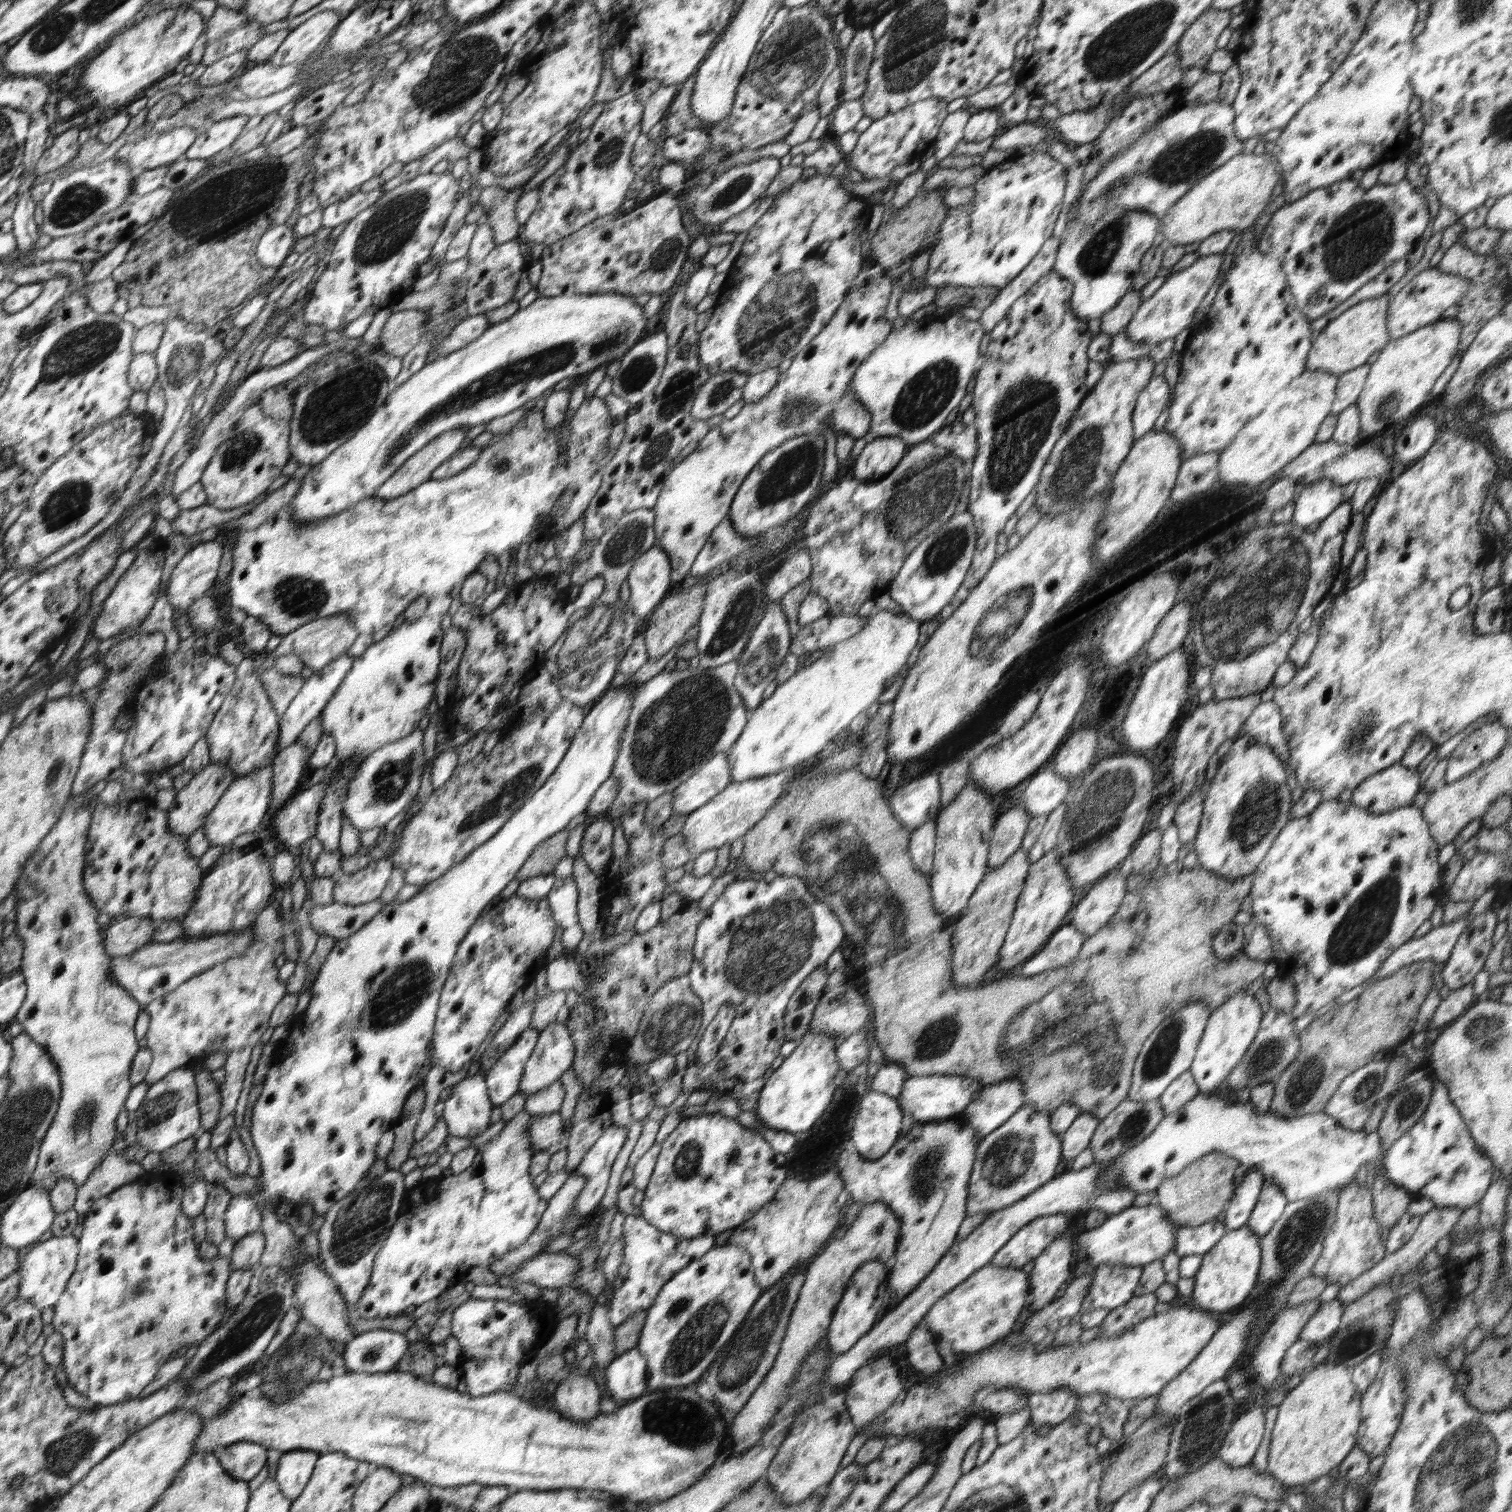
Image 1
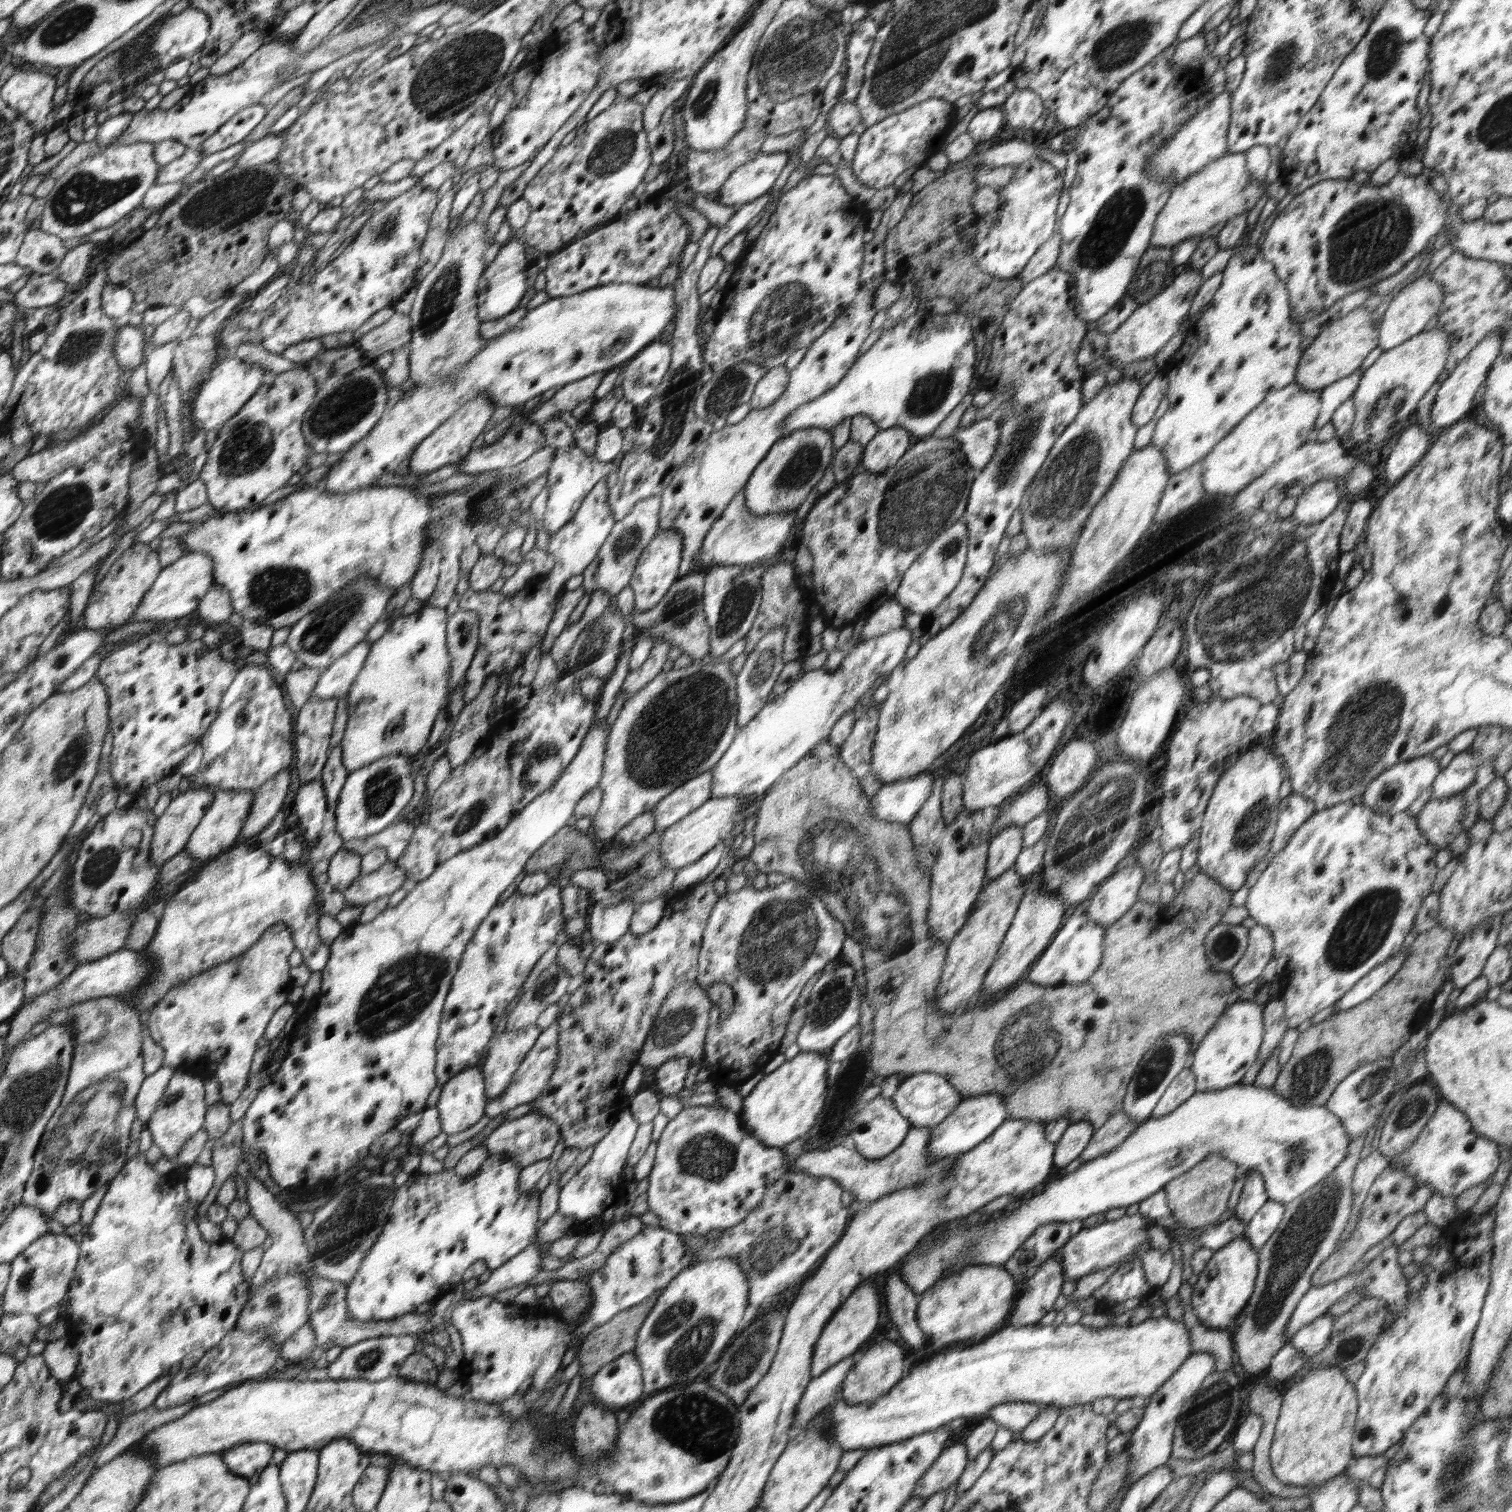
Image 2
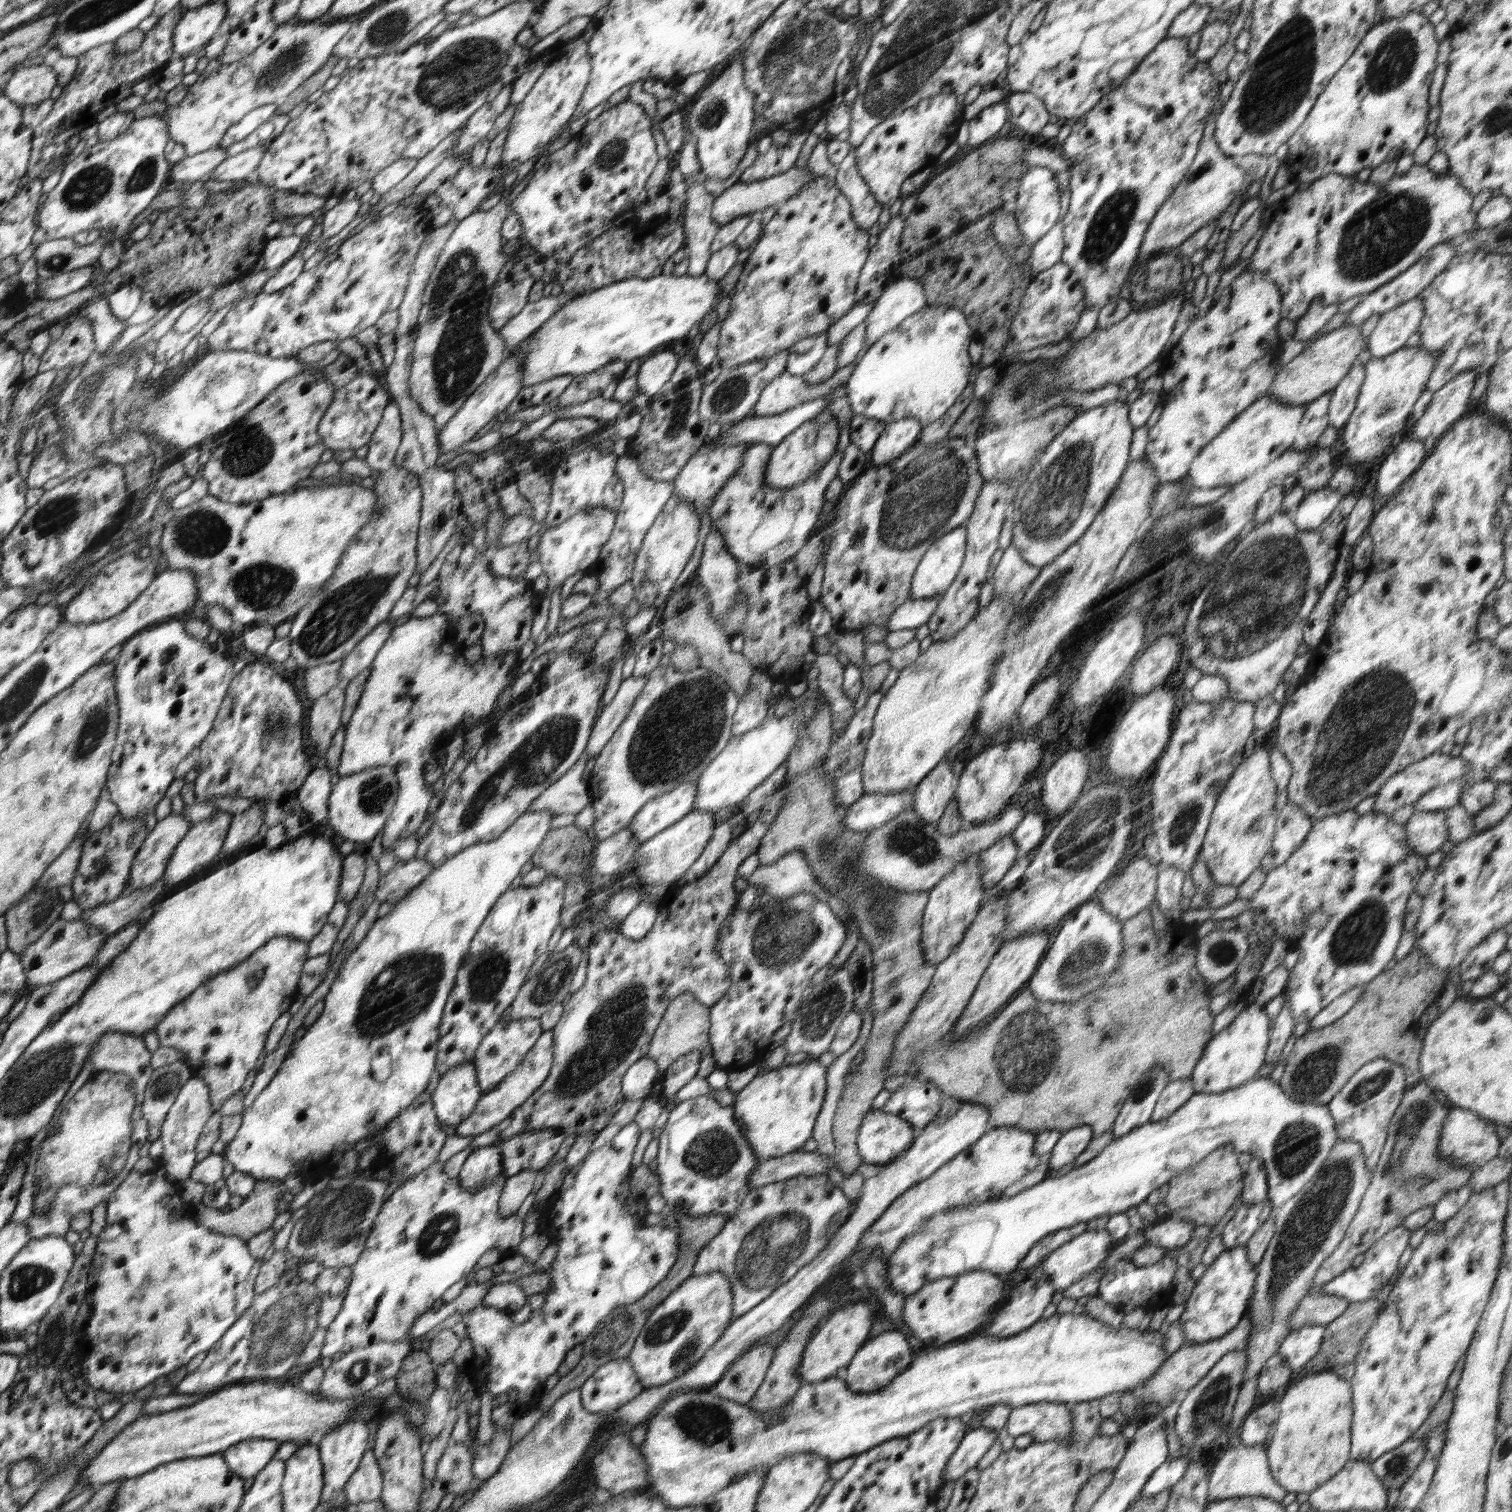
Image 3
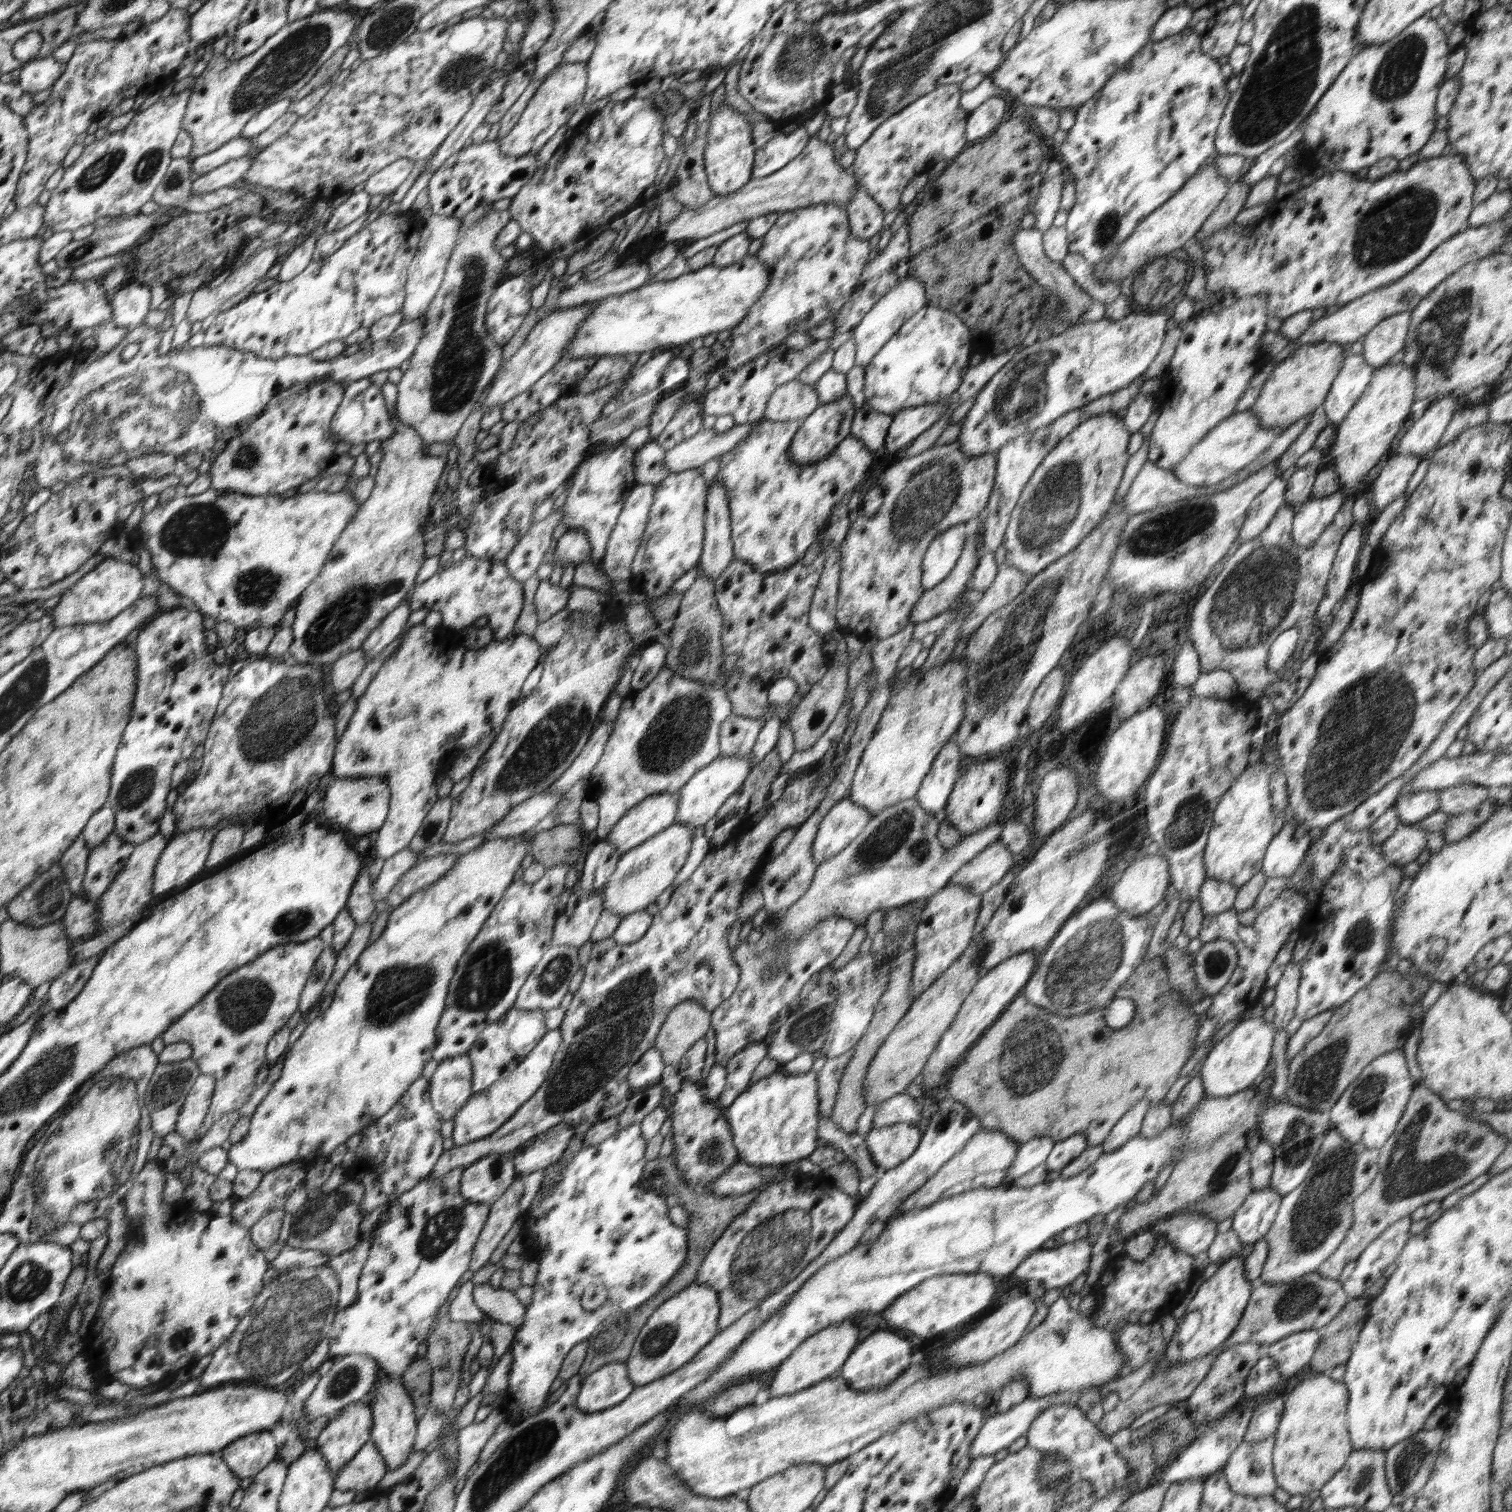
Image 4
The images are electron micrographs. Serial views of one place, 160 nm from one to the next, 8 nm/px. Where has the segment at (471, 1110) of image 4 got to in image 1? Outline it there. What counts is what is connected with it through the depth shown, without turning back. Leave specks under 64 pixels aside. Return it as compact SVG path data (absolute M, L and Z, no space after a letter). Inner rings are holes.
M554 1020L540 1031L519 1084L520 1093L537 1093L571 1068L575 1057L574 1041L564 1022Z

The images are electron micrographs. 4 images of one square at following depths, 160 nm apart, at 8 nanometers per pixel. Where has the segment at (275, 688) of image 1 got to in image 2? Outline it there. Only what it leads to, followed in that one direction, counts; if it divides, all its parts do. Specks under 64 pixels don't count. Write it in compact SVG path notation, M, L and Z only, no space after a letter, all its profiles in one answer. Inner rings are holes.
M304 667L298 671L289 671L281 677L286 696L290 696L290 708L294 712L298 712L307 702L323 670L324 668Z

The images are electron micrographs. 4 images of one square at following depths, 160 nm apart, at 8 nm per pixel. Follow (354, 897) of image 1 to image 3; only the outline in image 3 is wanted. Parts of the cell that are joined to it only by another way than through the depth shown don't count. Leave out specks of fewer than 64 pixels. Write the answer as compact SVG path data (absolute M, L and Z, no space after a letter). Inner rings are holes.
M423 859L401 861L386 876L380 876L380 883L374 898L381 904L384 902L396 904L405 899L434 872L434 865Z

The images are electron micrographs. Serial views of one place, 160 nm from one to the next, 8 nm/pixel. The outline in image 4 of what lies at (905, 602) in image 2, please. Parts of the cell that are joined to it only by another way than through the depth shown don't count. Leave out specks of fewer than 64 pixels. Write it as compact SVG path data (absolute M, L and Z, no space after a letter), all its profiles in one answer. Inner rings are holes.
M964 523L947 528L934 539L922 561L921 583L924 590L940 584L956 566L967 539Z

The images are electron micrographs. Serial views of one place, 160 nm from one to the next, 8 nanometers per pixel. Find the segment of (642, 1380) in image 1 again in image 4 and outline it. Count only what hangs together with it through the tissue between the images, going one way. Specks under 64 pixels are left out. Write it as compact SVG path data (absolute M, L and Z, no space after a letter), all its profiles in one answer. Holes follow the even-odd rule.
M609 1363L584 1378L577 1408L584 1413L598 1413L623 1403L636 1390L629 1380L628 1366Z

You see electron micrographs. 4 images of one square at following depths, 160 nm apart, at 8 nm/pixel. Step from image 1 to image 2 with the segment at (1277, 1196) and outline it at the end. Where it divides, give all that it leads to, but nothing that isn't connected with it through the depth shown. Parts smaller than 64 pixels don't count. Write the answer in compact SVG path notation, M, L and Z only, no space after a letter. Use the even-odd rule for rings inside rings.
M1266 1201L1258 1212L1247 1222L1242 1237L1254 1247L1257 1252L1272 1236L1282 1220L1285 1203Z

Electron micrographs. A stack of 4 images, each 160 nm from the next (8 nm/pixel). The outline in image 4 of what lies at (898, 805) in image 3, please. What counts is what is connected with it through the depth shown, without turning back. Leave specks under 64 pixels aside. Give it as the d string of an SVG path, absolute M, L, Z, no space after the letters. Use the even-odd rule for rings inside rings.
M850 797L842 798L824 816L813 840L812 862L816 866L838 855L846 848L872 820L866 810L852 802Z

